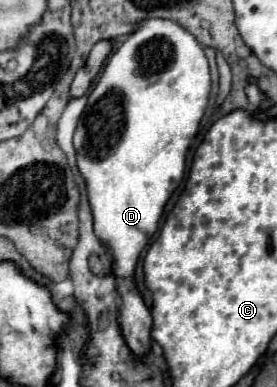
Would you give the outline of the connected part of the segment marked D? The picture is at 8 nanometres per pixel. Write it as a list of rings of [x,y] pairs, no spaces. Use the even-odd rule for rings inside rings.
[[[152,18],[144,20],[136,32],[108,58],[106,68],[88,96],[86,110],[74,134],[78,170],[88,186],[88,200],[94,214],[94,230],[114,256],[114,274],[118,280],[122,336],[138,360],[144,360],[152,344],[152,316],[146,308],[136,282],[134,266],[142,248],[156,234],[166,202],[180,186],[186,168],[190,140],[198,132],[212,90],[208,58],[198,40],[180,24]]]

